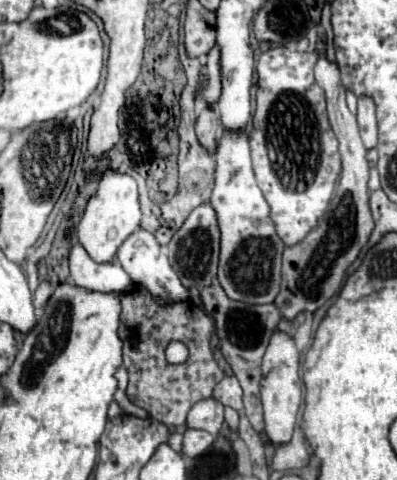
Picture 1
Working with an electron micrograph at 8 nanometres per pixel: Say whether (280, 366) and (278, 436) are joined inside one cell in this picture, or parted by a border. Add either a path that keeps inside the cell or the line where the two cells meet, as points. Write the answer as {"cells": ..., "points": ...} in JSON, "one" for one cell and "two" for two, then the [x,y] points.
{"cells":"one","points":[[283,401]]}

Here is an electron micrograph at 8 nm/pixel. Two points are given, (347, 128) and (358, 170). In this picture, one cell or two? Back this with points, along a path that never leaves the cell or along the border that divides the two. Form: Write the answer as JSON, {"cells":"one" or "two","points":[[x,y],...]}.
{"cells":"one","points":[[358,166]]}

